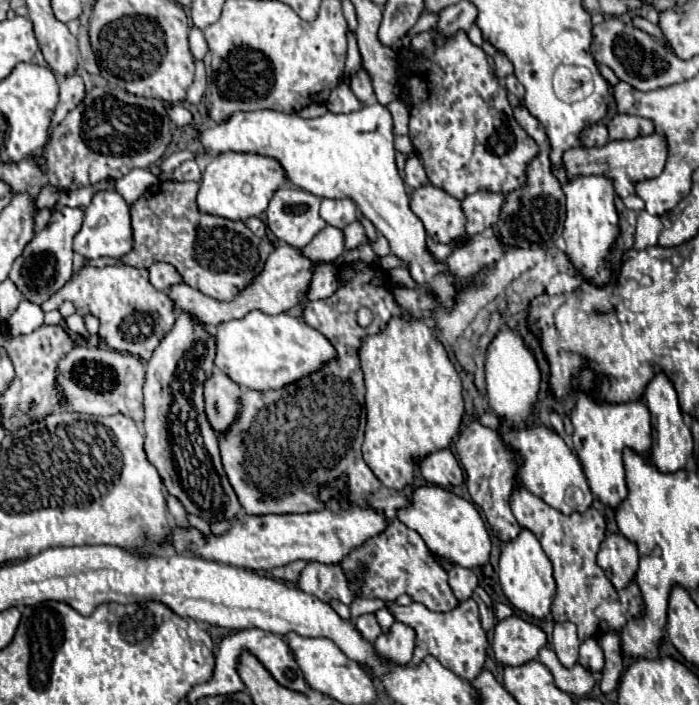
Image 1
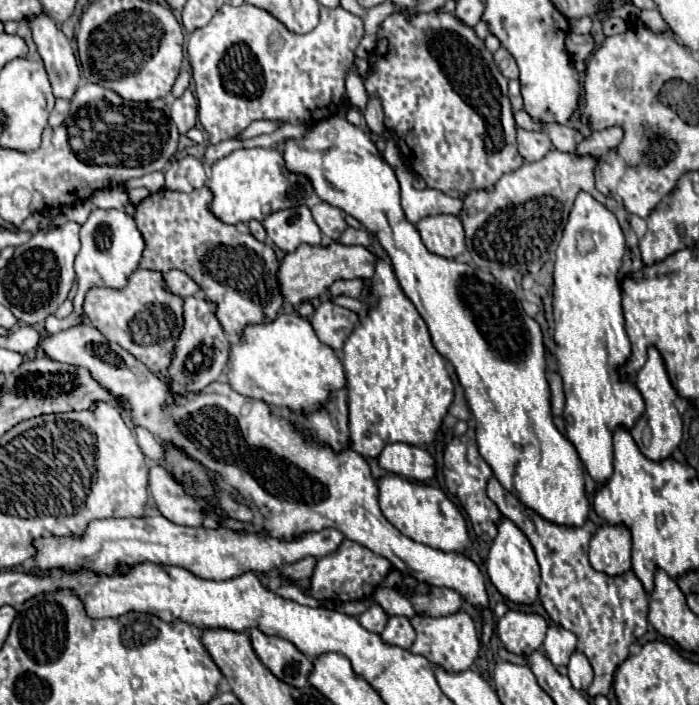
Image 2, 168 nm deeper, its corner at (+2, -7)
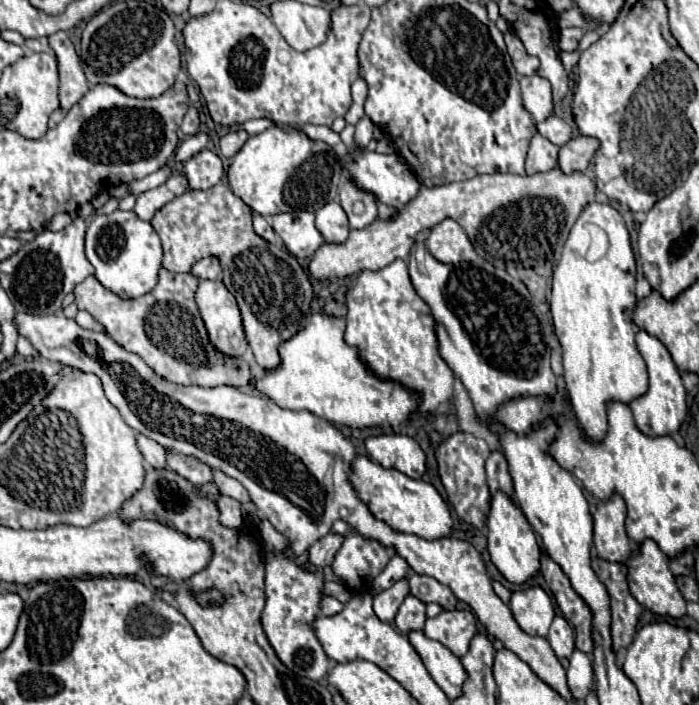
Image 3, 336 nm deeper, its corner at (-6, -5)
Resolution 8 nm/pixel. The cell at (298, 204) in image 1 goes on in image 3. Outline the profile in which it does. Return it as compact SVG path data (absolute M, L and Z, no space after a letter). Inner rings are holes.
M306 210L276 214L272 218L272 228L296 258L310 258L324 242L324 236L316 230L314 214Z

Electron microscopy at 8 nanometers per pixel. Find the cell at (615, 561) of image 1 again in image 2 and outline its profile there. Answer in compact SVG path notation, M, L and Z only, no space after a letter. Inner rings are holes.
M602 524L590 538L590 564L598 572L618 576L630 570L632 538L624 524Z

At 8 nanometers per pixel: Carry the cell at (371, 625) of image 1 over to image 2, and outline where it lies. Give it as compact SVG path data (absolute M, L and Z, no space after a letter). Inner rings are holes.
M372 604L372 606L366 608L366 612L362 612L362 614L358 616L358 620L360 620L360 624L362 624L366 630L380 634L380 632L384 630L386 622L388 622L388 614L384 612L384 608L382 608L380 604Z

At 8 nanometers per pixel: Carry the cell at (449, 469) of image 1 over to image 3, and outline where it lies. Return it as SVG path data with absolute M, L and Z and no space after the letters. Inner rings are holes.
M382 434L366 438L366 450L384 468L396 468L410 478L422 478L426 472L426 454L420 444L402 434Z

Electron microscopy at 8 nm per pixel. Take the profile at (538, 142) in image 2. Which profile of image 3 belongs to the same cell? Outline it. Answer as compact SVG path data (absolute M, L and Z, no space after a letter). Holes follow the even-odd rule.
M534 134L528 146L528 156L526 156L526 174L536 174L536 172L548 172L556 166L558 158L558 146L554 146L548 138L542 134Z

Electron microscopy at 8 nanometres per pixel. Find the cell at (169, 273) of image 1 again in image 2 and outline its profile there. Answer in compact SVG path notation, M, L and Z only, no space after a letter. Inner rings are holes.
M170 270L166 276L164 276L166 284L168 284L168 290L170 292L176 292L180 298L186 298L186 296L194 296L194 294L202 294L202 288L182 270Z

